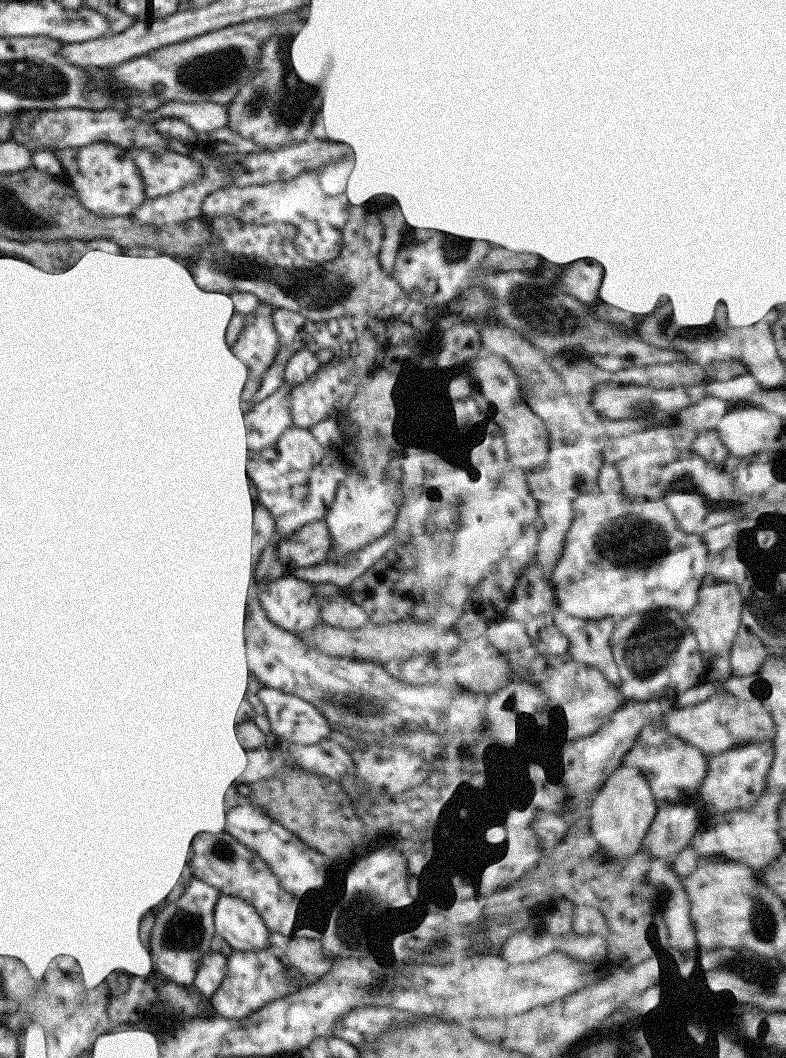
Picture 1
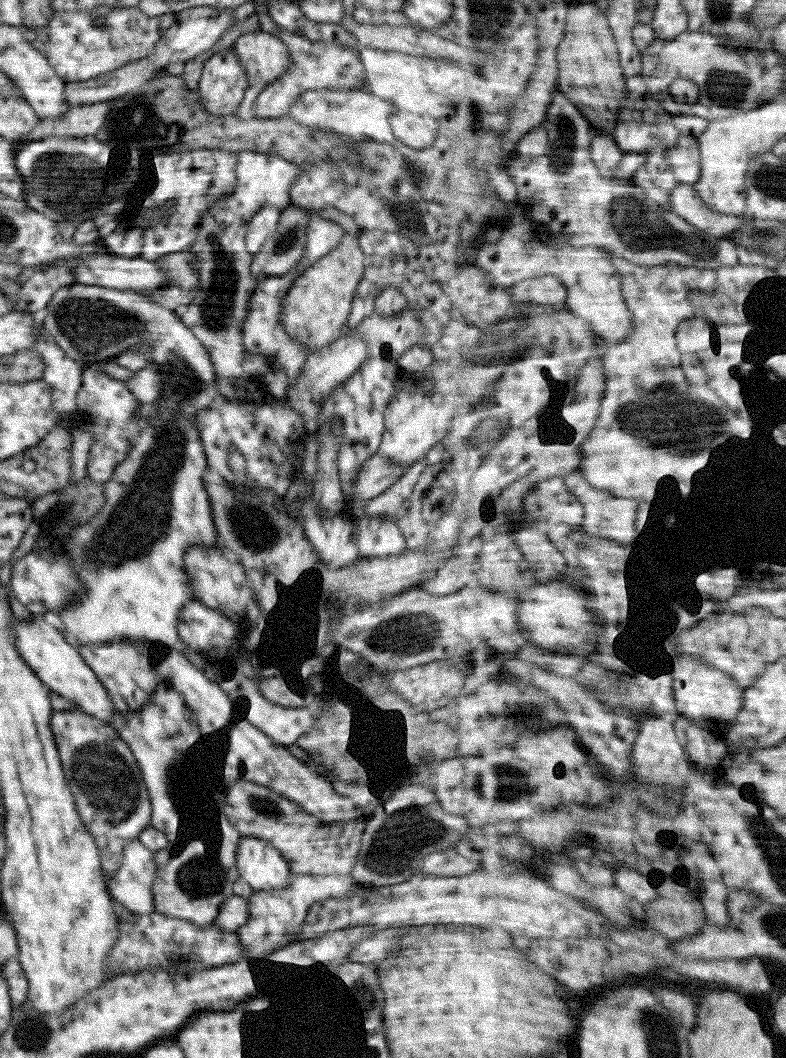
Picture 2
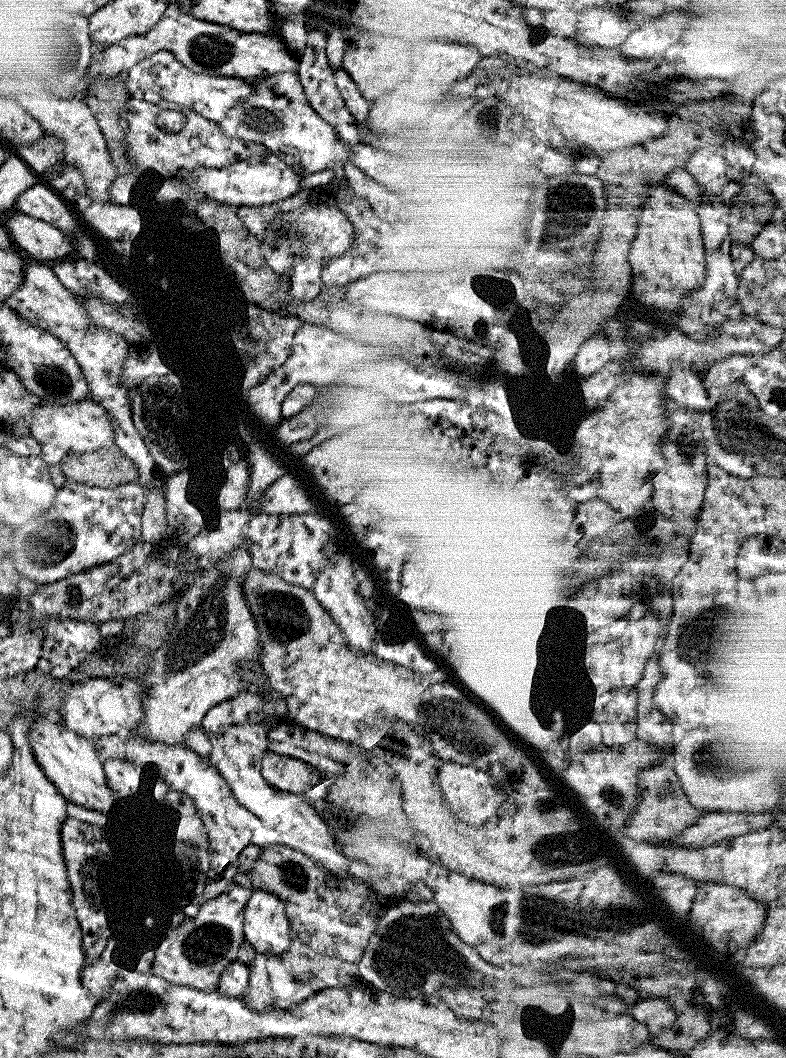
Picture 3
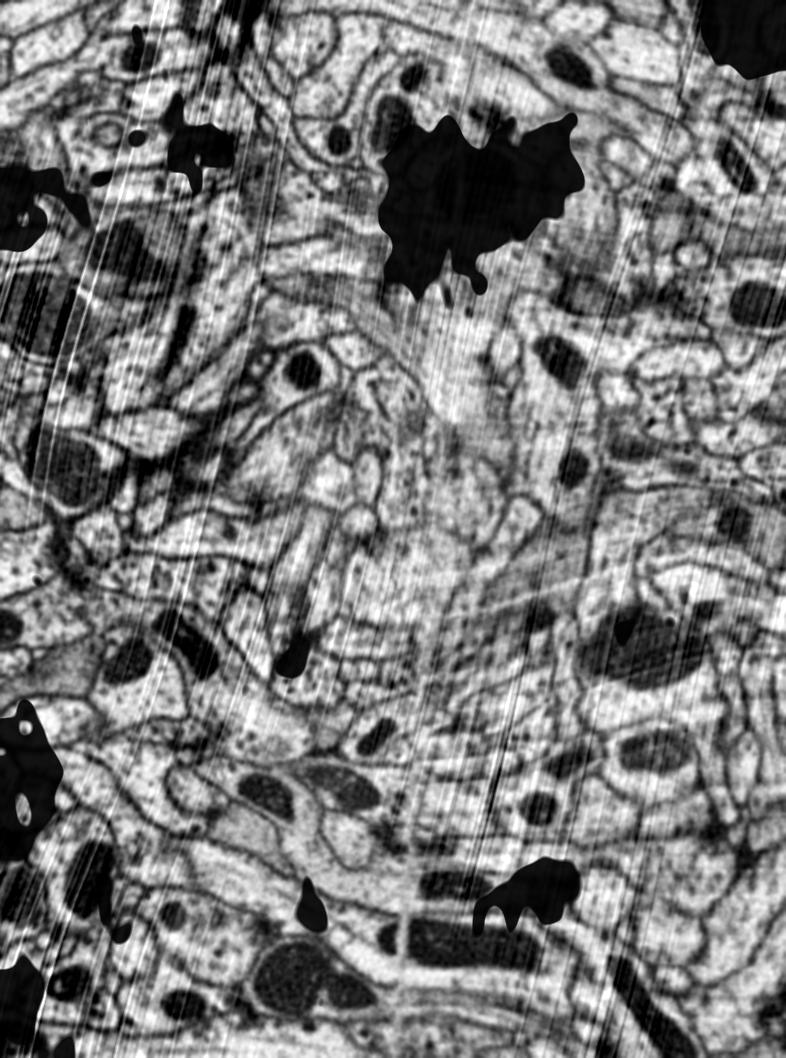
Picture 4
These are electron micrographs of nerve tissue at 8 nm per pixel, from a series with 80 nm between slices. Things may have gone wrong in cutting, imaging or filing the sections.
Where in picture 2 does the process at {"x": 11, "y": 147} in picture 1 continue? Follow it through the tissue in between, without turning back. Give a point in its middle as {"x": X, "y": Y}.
{"x": 102, "y": 88}

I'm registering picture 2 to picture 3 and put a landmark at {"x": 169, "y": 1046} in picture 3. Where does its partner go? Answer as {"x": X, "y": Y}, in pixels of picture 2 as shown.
{"x": 172, "y": 980}

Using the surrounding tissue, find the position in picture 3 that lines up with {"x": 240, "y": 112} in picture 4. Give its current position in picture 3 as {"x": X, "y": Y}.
{"x": 303, "y": 130}

